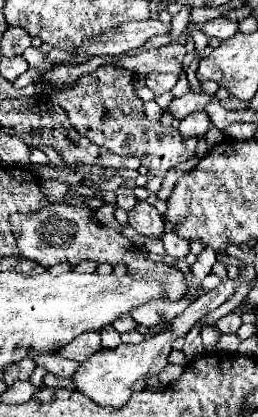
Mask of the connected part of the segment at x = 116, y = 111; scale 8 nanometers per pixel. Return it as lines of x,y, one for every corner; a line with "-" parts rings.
101,65
99,69
81,75
65,87
51,87
49,97
57,101
69,115
71,125
91,143
109,149
111,153
137,157
147,167
149,175
165,177
169,169
195,155
197,139
183,139
174,127
151,123
143,111
143,101
137,97
133,73
125,67

